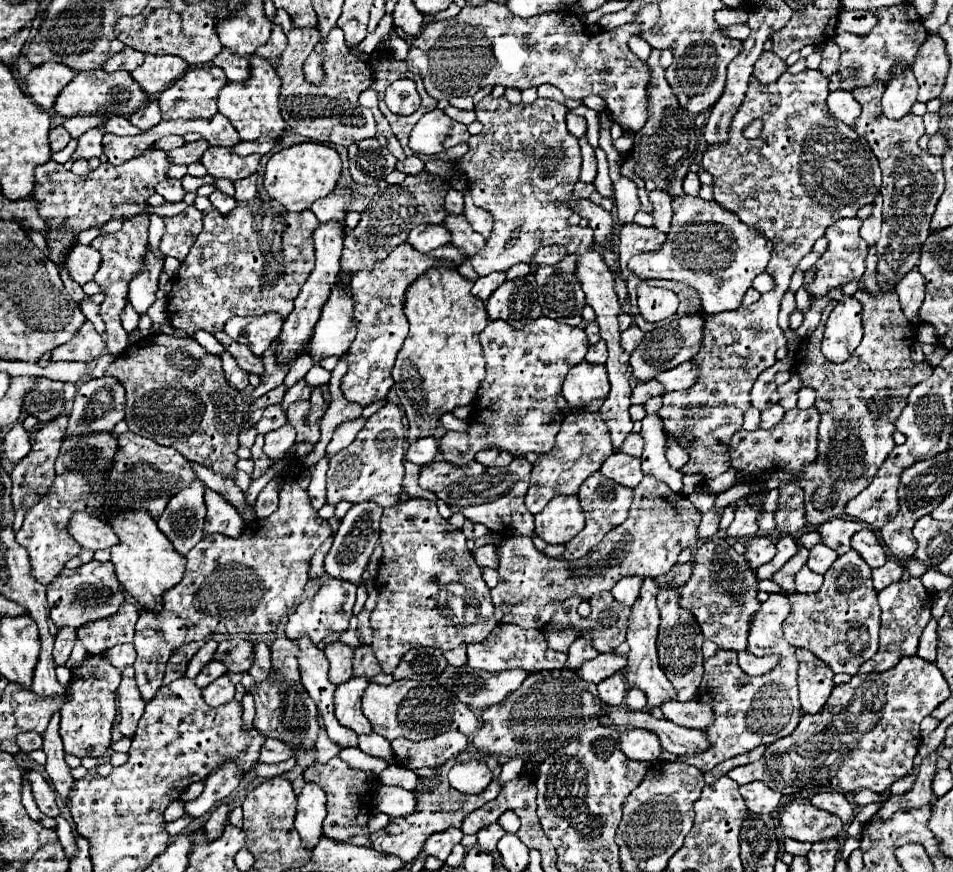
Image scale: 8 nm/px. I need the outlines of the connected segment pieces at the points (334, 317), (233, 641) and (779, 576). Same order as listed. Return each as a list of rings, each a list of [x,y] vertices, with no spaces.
[[[337,285],[331,289],[331,295],[323,307],[321,319],[315,325],[315,333],[313,339],[309,343],[309,355],[313,359],[315,365],[319,365],[321,359],[331,357],[331,355],[345,355],[351,341],[355,339],[355,325],[351,323],[351,309],[353,309],[353,301],[351,301],[351,293],[349,293],[349,285],[345,289],[339,289]]]
[[[241,637],[225,639],[219,643],[213,659],[221,661],[231,673],[245,673],[253,661],[253,645]]]
[[[799,545],[797,553],[773,575],[771,581],[775,581],[787,595],[795,593],[795,575],[807,563],[807,555],[809,555],[809,551],[803,545]]]

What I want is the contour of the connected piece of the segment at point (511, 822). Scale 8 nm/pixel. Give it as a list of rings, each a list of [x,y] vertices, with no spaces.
[[[505,811],[497,823],[505,829],[505,831],[517,831],[519,829],[519,817],[515,815],[515,811]]]

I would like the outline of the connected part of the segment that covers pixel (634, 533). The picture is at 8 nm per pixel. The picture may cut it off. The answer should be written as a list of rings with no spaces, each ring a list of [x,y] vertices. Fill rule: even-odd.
[[[645,475],[643,481],[633,489],[633,495],[635,497],[627,521],[611,529],[603,541],[581,559],[567,561],[559,557],[547,557],[535,549],[529,537],[505,539],[497,547],[499,583],[495,589],[491,589],[495,619],[499,623],[513,623],[525,629],[541,629],[551,621],[567,597],[579,595],[589,599],[597,593],[611,591],[613,585],[627,575],[665,575],[677,563],[677,557],[683,549],[697,545],[701,511],[693,507],[685,495],[671,491],[653,475]],[[635,515],[639,515],[637,520],[633,518]]]

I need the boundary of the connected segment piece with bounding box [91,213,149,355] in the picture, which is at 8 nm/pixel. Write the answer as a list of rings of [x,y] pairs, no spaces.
[[[135,215],[131,219],[123,221],[121,231],[113,235],[99,235],[91,245],[101,253],[103,261],[99,267],[99,273],[95,273],[95,283],[101,287],[101,293],[105,295],[105,301],[101,303],[101,317],[107,325],[107,349],[113,355],[121,355],[127,347],[127,331],[121,327],[121,311],[127,305],[127,291],[129,283],[135,277],[135,273],[143,271],[145,265],[145,253],[147,253],[147,229],[149,229],[149,215]]]

